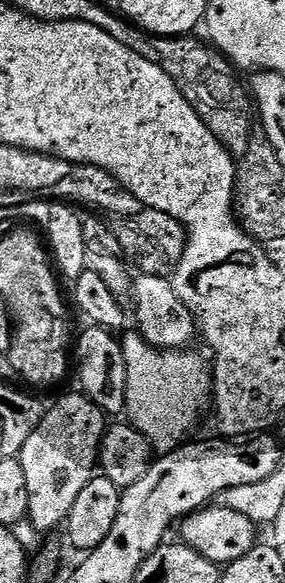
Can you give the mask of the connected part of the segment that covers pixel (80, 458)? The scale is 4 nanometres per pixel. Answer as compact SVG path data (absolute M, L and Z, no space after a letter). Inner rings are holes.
M74 392L59 398L44 413L39 427L25 440L23 450L17 456L21 468L25 468L25 481L29 488L30 525L39 530L55 530L64 525L77 500L81 488L96 477L99 466L99 445L109 425L104 414L86 394Z

